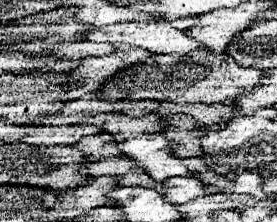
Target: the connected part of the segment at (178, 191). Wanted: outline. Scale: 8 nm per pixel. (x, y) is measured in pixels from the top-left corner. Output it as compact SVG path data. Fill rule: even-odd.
M170 177L166 181L162 181L164 191L162 197L170 199L170 203L178 205L178 203L188 203L194 197L202 197L208 193L214 193L212 187L202 185L198 179L194 177Z

